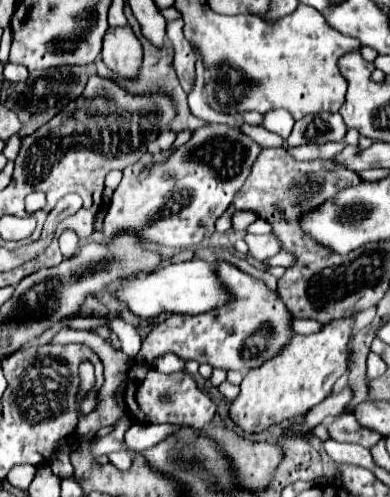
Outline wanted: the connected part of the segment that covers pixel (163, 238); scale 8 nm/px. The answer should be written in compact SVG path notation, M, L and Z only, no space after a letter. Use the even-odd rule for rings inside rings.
M204 124L202 128L194 132L194 136L184 146L180 146L170 156L168 162L152 168L146 178L140 178L140 170L144 168L142 162L128 166L124 170L124 178L112 196L110 208L104 218L104 236L110 238L120 232L134 232L144 240L158 242L158 244L178 248L178 250L200 246L206 238L214 234L214 222L232 204L232 198L242 188L260 152L262 152L262 146L254 142L250 136L246 136L244 132L236 128L228 128L224 124Z

